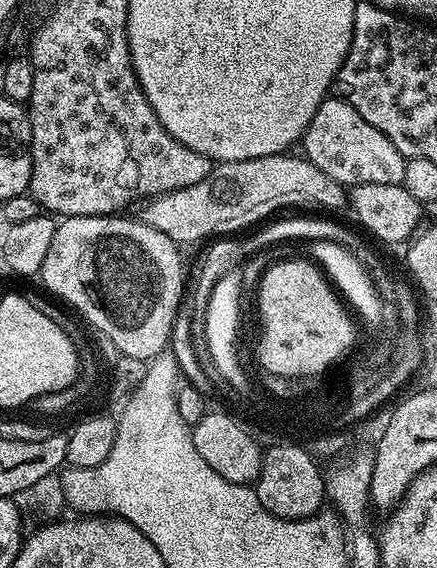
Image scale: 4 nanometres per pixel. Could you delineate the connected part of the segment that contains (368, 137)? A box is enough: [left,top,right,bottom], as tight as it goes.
[301,98,407,186]

